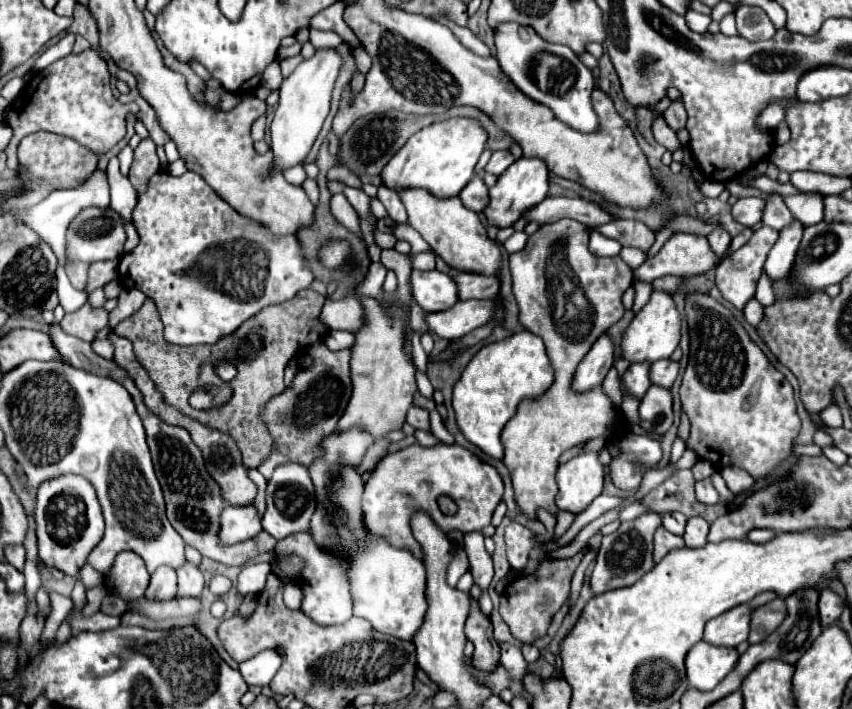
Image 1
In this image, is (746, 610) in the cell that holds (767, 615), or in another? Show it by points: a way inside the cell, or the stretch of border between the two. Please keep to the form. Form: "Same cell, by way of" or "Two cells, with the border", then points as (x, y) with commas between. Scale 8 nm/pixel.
Two cells, with the border (747, 640), (750, 633), (753, 610), (765, 606), (777, 597)

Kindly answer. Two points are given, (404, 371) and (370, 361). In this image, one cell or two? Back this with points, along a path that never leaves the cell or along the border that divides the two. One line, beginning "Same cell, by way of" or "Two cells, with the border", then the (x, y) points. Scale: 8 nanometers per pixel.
Same cell, by way of (386, 355)

